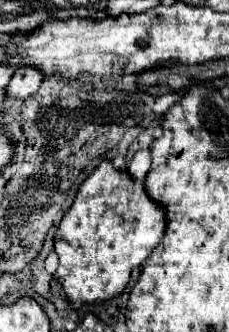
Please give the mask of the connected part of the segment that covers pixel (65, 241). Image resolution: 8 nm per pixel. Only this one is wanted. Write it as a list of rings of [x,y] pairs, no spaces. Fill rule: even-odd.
[[[101,161],[89,179],[81,183],[77,197],[69,211],[63,215],[53,239],[55,253],[59,255],[59,267],[53,277],[61,283],[69,305],[79,309],[85,303],[105,303],[119,297],[131,281],[131,271],[143,265],[143,261],[161,241],[163,225],[163,213],[159,213],[159,205],[151,205],[151,201],[147,201],[143,183],[133,181],[125,171],[117,171],[111,161]]]

